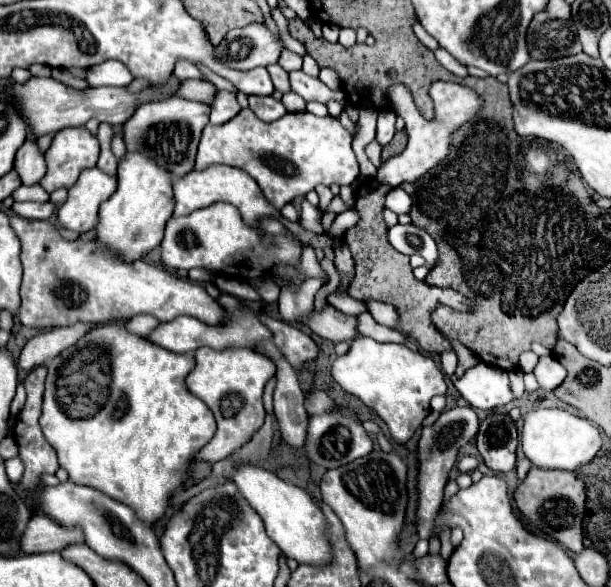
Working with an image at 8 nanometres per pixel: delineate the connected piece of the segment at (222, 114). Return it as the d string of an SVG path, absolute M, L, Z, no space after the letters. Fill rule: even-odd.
M220 90L214 104L212 104L212 114L210 114L210 124L226 124L240 112L240 104L236 102L236 96L232 92Z

